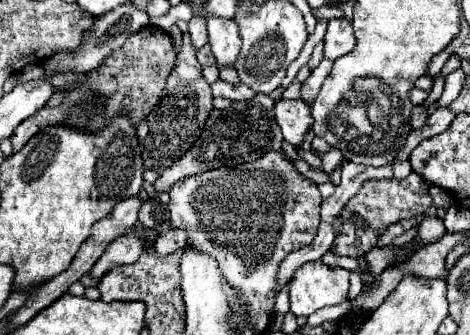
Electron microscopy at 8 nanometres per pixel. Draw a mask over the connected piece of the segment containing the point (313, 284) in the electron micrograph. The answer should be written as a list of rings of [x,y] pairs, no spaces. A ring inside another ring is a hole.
[[[313,260],[295,270],[289,282],[289,302],[295,316],[311,316],[315,310],[347,300],[349,270],[331,268]]]

